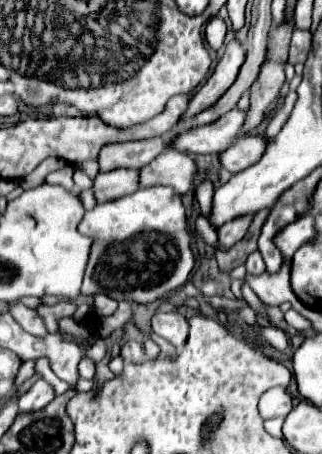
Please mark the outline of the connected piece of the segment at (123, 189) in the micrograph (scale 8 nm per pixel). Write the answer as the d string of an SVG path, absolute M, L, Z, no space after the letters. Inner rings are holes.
M127 168L97 174L97 178L93 180L95 200L99 204L103 204L103 202L109 202L115 198L123 198L127 194L133 194L139 188L137 178L139 178L139 172L127 170Z

